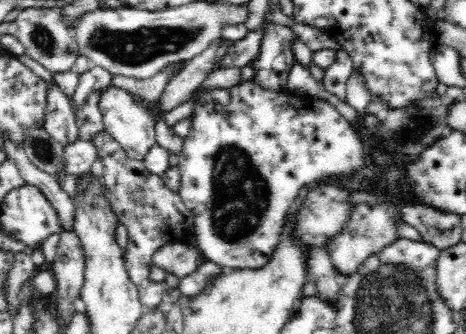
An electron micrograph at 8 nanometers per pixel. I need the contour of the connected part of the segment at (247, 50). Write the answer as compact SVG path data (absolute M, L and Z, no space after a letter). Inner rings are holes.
M263 27L249 31L238 41L231 42L231 49L219 60L218 68L243 68L259 56L260 44L263 42Z

